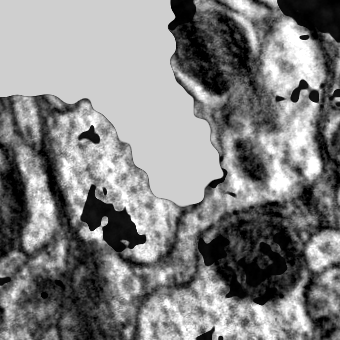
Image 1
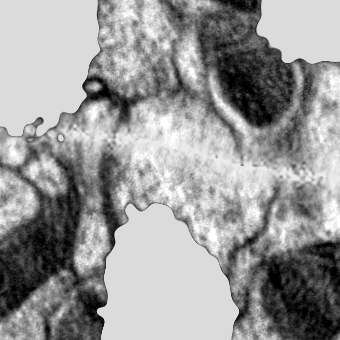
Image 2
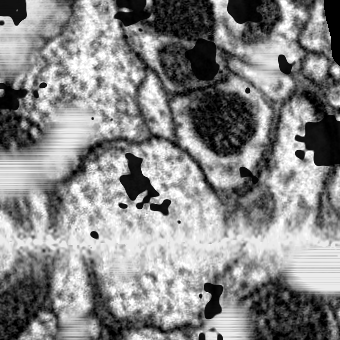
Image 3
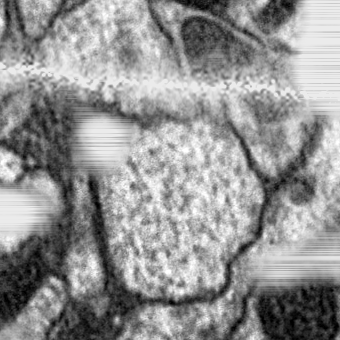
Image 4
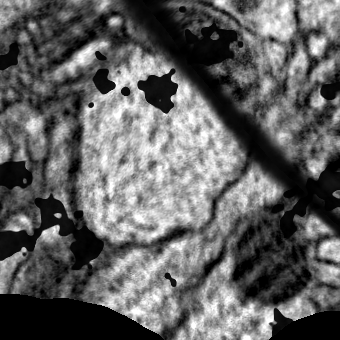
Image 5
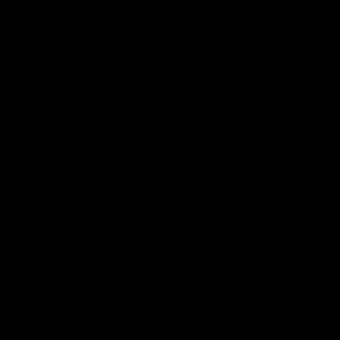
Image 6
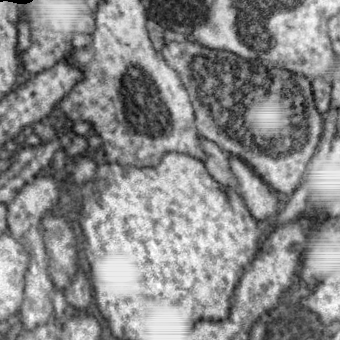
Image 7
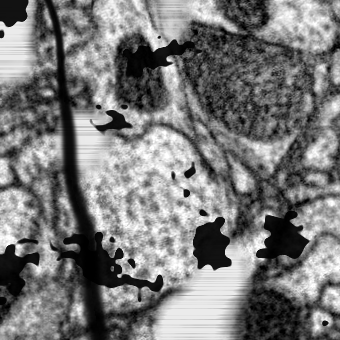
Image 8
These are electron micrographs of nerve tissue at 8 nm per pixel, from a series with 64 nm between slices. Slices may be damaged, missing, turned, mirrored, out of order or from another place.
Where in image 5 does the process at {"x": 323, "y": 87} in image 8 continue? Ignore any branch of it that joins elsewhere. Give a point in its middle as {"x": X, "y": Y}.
{"x": 276, "y": 55}

